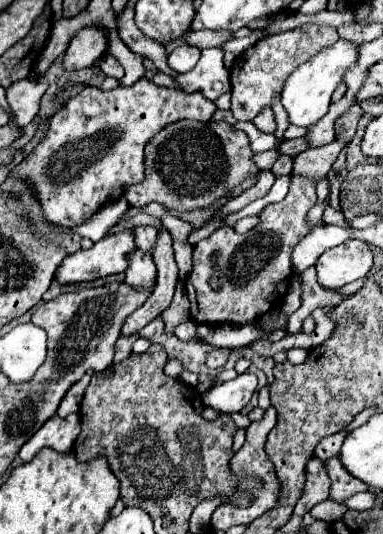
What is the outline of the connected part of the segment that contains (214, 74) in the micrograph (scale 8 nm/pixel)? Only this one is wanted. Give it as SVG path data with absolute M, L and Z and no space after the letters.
M220 48L202 50L202 58L190 72L174 76L178 88L182 92L200 92L208 100L230 92L230 72L224 68L222 56Z

